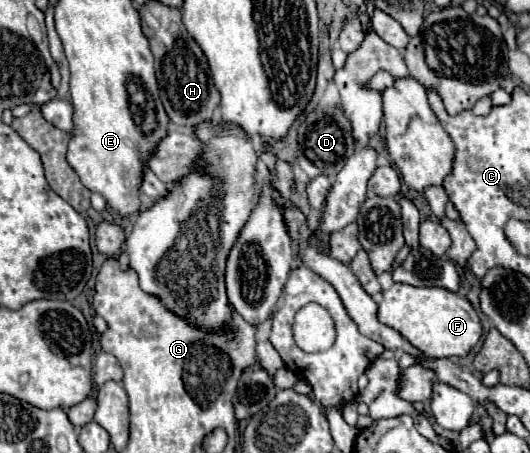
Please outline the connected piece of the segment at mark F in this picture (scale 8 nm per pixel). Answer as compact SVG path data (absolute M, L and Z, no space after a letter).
M392 284L382 294L384 294L384 298L378 304L378 320L382 324L394 328L396 332L400 332L414 348L418 348L428 358L456 358L456 356L462 358L478 344L478 340L482 336L482 326L480 326L480 318L478 318L476 310L460 294L454 294L444 288L436 288L436 286L434 288L416 288L410 284Z

